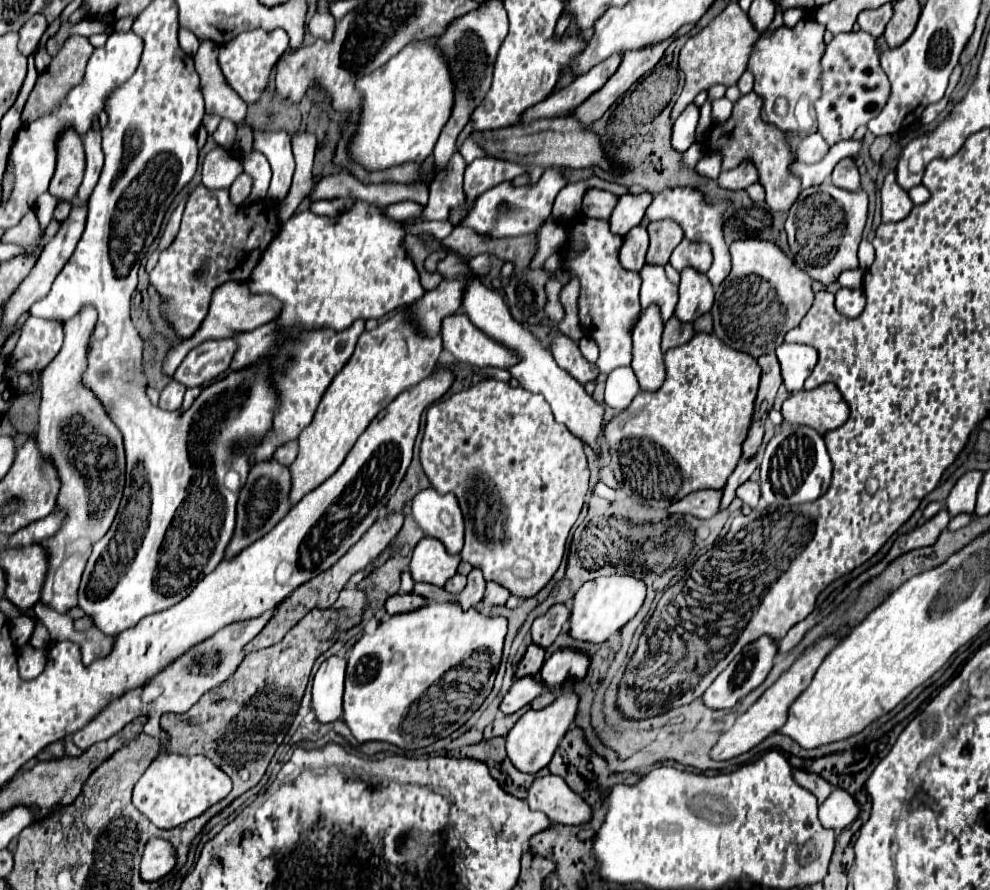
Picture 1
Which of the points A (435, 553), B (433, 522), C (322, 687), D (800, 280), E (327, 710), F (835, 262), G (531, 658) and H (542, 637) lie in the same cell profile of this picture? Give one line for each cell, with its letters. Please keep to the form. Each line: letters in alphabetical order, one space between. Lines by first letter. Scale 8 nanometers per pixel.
A
B
C E
D
F
G
H

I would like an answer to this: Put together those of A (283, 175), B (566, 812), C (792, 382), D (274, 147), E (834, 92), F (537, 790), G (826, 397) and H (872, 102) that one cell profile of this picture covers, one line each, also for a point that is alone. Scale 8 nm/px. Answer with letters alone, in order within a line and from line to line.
A D
B F
C
E H
G

